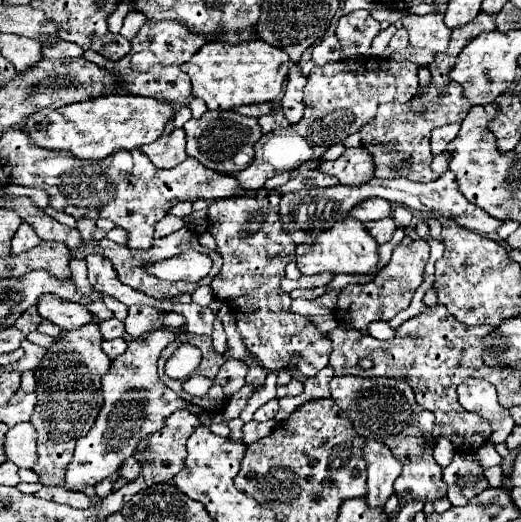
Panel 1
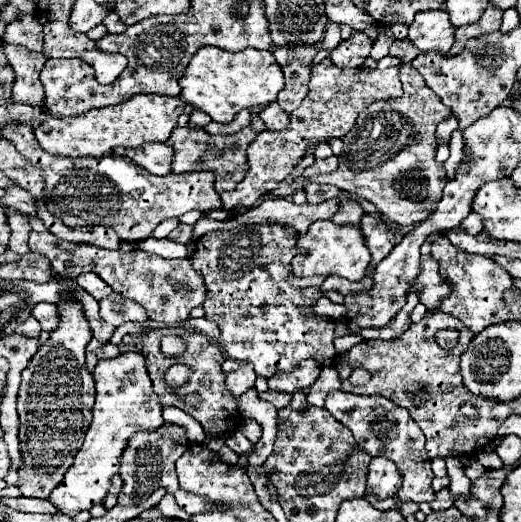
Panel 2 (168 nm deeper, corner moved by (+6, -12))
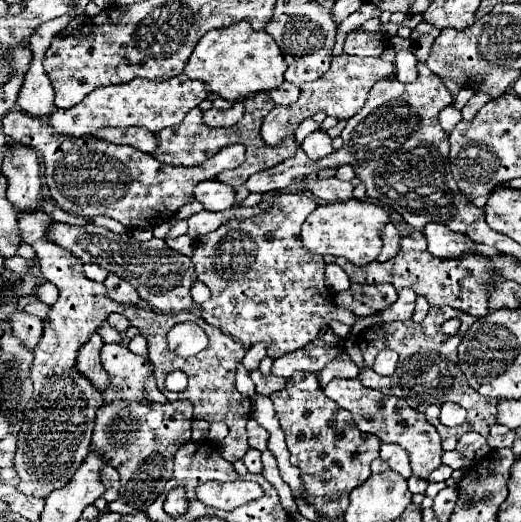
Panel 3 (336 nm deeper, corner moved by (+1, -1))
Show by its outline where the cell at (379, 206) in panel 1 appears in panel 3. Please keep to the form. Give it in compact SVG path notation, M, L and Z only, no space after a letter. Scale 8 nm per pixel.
M337 177L317 179L313 183L303 183L303 189L311 191L315 197L325 201L349 201L353 195L353 185L349 181L339 181Z

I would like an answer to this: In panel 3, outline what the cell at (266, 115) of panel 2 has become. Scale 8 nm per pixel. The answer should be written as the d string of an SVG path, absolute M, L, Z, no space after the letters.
M285 81L281 87L271 89L269 95L271 95L271 99L275 101L275 105L289 105L291 101L297 101L297 97L299 97L299 87Z

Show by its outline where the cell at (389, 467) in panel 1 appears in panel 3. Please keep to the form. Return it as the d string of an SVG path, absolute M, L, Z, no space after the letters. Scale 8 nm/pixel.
M381 445L381 459L389 463L393 471L403 475L405 479L411 477L411 465L409 465L409 455L401 445Z

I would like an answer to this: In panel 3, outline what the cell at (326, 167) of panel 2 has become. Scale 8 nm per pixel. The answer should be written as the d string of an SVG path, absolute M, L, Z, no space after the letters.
M313 131L313 133L309 133L309 135L303 139L301 147L303 147L305 155L307 155L309 159L315 159L315 161L317 161L317 159L323 159L323 157L329 155L329 153L333 153L331 137L329 137L325 131Z

